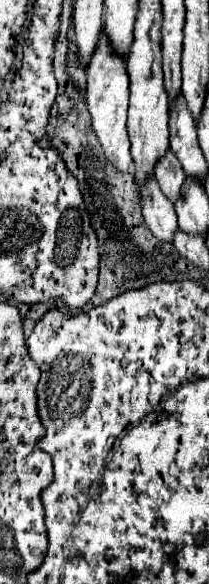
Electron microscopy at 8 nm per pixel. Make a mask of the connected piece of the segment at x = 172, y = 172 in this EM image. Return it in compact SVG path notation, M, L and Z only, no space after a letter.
M169 151L161 157L161 163L157 163L157 167L155 167L155 177L161 185L161 191L171 201L175 201L181 193L181 185L185 183L185 171L181 171L181 163L173 155L173 151Z

